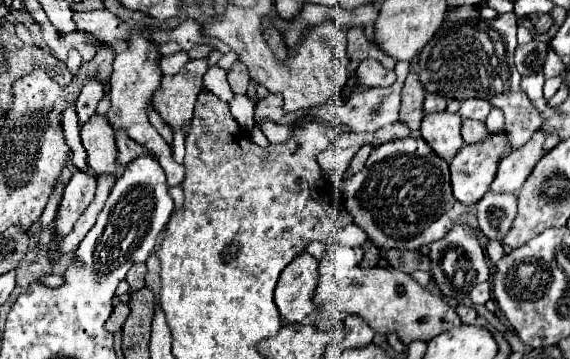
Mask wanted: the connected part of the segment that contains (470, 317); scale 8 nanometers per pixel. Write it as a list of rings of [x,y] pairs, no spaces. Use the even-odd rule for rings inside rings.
[[[459,304],[455,310],[457,310],[459,318],[461,318],[465,324],[475,324],[475,320],[477,320],[477,312],[475,312],[473,306],[463,306],[463,304]]]

